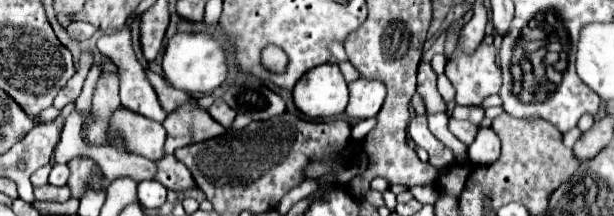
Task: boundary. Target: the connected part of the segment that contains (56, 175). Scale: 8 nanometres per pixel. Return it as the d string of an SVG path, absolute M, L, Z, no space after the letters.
M54 165L52 171L50 171L48 183L50 183L50 185L56 185L56 187L62 187L62 185L66 185L66 177L68 177L68 175L70 175L70 173L68 173L66 165Z

